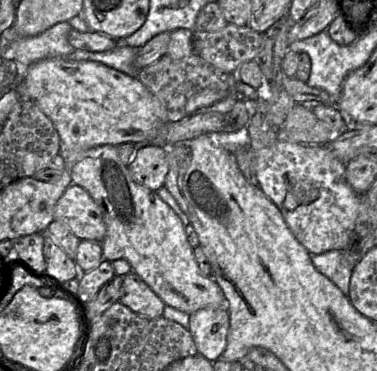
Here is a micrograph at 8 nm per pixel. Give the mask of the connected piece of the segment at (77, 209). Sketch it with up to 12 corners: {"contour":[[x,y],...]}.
{"contour":[[81,186],[58,200],[54,220],[80,240],[101,243],[103,213]]}

